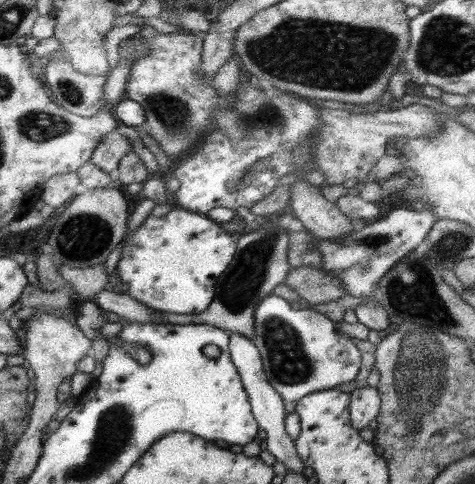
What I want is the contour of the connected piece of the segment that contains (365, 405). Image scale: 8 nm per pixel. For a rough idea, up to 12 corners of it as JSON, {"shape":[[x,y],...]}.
{"shape":[[377,388],[350,393],[351,425],[360,431],[380,412]]}

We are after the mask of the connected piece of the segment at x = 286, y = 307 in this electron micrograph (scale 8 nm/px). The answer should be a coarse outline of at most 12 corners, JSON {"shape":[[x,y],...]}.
{"shape":[[258,303],[252,342],[270,386],[296,404],[358,376],[338,323]]}

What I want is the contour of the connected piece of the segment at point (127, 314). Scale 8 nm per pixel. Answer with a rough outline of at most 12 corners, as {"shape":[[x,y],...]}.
{"shape":[[102,289],[92,301],[125,322],[158,321],[157,311],[125,292]]}

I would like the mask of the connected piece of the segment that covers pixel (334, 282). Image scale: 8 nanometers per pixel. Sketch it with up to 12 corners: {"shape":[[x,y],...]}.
{"shape":[[312,267],[290,268],[284,284],[303,304],[348,295],[339,278]]}

